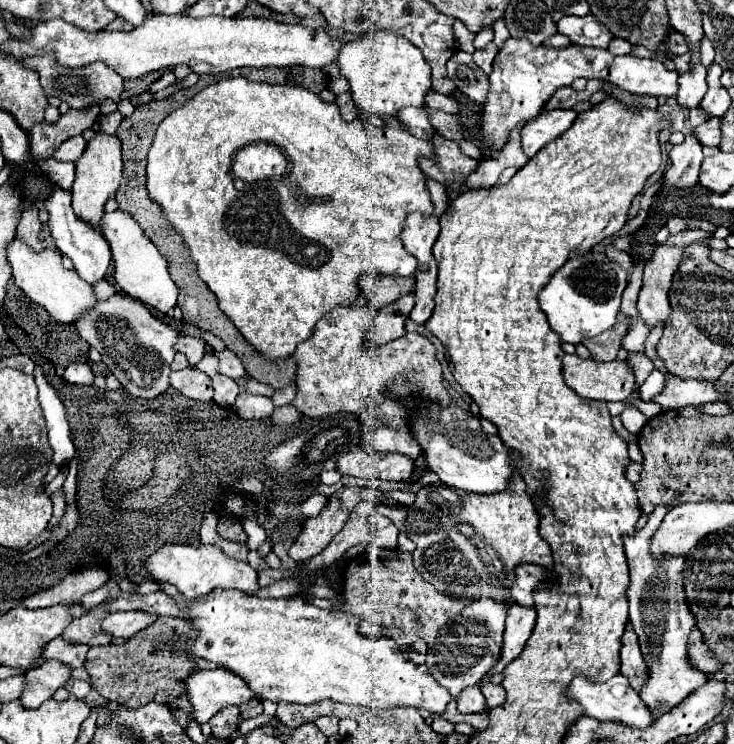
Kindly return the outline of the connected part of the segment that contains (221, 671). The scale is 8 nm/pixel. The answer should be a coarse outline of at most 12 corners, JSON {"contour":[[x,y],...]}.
{"contour":[[225,668],[195,670],[185,680],[199,724],[253,698]]}

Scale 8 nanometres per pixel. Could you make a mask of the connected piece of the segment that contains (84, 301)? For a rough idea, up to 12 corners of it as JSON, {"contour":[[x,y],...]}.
{"contour":[[7,248],[15,284],[59,324],[97,304],[61,252]]}

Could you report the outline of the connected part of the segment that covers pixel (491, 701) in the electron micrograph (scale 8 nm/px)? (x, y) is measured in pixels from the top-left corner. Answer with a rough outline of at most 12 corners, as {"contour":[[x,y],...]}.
{"contour":[[489,682],[481,688],[487,708],[505,702],[505,688]]}

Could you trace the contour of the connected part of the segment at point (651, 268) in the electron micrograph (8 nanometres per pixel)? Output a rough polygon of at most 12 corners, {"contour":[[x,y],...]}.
{"contour":[[699,228],[669,236],[643,268],[637,310],[649,330],[671,316],[669,288]]}

